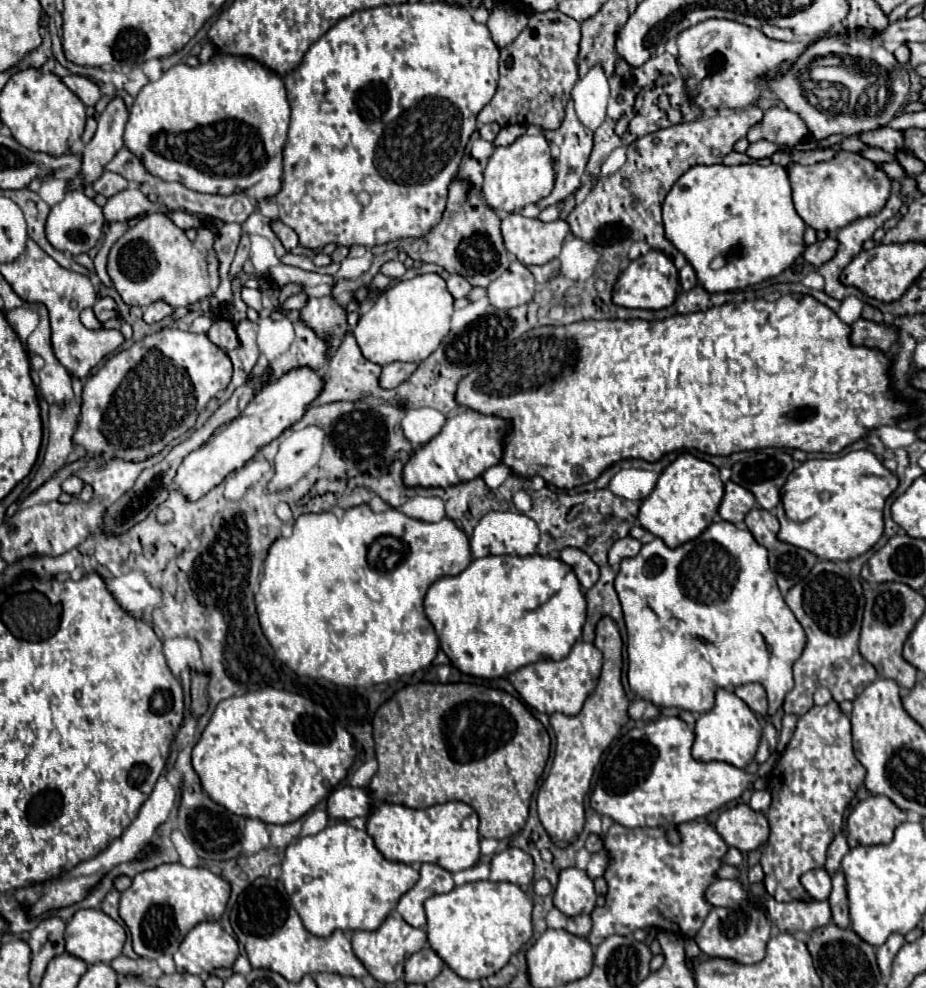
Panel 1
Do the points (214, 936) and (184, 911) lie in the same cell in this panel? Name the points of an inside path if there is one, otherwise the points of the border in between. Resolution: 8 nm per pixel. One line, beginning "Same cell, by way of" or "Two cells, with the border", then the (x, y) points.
Two cells, with the border (173, 956), (178, 951), (187, 933), (195, 925), (205, 921), (220, 922)

